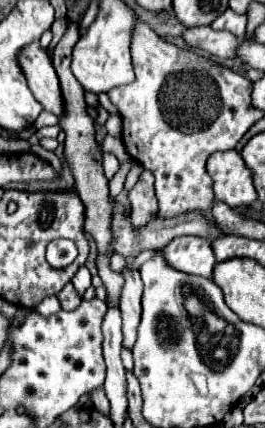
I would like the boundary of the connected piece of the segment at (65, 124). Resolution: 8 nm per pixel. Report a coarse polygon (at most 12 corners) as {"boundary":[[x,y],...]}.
{"boundary":[[79,24],[53,50],[65,98],[65,162],[99,246],[107,300],[119,302],[123,276],[109,270],[111,198],[87,114],[71,74]]}

